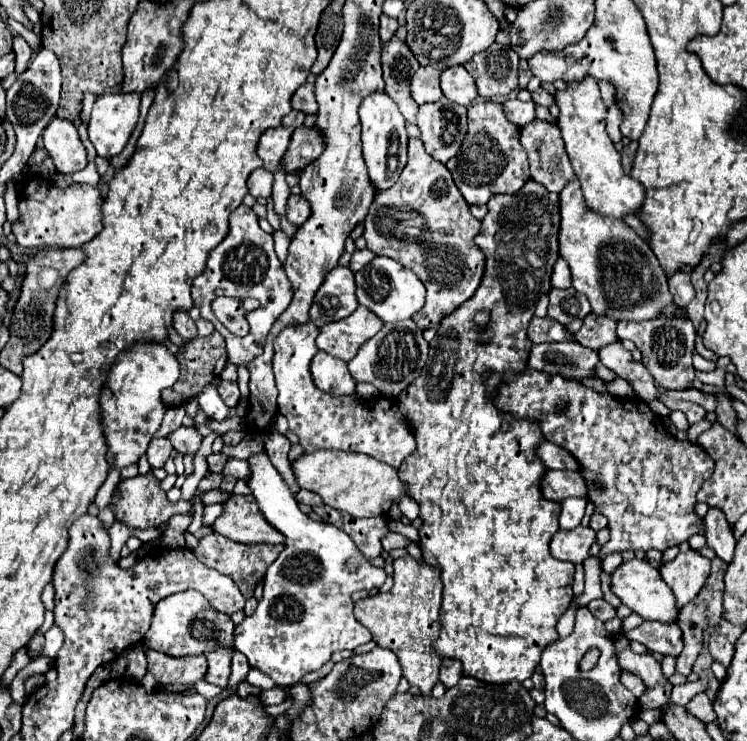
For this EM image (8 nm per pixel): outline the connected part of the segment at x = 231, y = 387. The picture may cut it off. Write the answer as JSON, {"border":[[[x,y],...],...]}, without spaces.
{"border":[[[220,381],[220,383],[218,383],[218,393],[222,395],[222,401],[224,401],[228,407],[236,407],[236,403],[238,403],[238,399],[240,399],[238,383]]]}

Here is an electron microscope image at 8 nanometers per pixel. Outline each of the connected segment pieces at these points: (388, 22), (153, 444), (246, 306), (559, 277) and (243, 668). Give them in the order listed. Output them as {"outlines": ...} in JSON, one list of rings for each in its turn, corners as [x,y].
{"outlines":[[[[388,15],[380,17],[380,39],[382,39],[382,43],[390,41],[394,37],[396,29],[398,29],[398,19],[392,19]]],[[[160,437],[160,439],[152,439],[150,441],[150,447],[146,451],[146,457],[148,457],[148,463],[152,469],[158,469],[158,467],[164,467],[166,459],[170,457],[172,453],[172,445],[166,437]]],[[[218,296],[212,303],[212,311],[228,331],[238,337],[244,337],[249,332],[246,315],[259,306],[260,303],[251,298],[232,299],[232,297]]],[[[558,257],[558,263],[554,263],[554,273],[550,279],[552,287],[556,289],[568,289],[570,287],[570,267],[562,257]]],[[[234,651],[234,657],[232,657],[232,673],[230,673],[230,681],[228,681],[228,687],[234,689],[238,683],[242,683],[246,679],[250,671],[250,663],[246,663],[246,657],[238,651]]]]}

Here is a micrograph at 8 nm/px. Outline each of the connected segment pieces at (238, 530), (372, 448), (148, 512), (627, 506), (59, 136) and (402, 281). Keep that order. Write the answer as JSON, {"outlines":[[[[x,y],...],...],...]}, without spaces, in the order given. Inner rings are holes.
{"outlines":[[[[232,493],[222,505],[224,505],[222,515],[212,523],[212,529],[216,533],[230,537],[232,541],[246,543],[246,545],[252,545],[252,543],[284,543],[284,535],[280,531],[276,531],[274,527],[270,527],[270,523],[260,513],[252,495],[234,495]]],[[[314,323],[290,325],[278,333],[274,339],[274,377],[278,387],[278,411],[288,419],[290,431],[300,439],[300,445],[314,453],[318,449],[336,449],[336,451],[356,451],[366,453],[390,467],[400,467],[400,463],[414,453],[416,441],[414,435],[400,413],[396,401],[378,397],[362,399],[356,395],[332,397],[324,391],[318,391],[312,383],[310,361],[316,355],[316,335],[318,327]]],[[[152,473],[148,475],[138,475],[134,479],[126,479],[120,483],[120,487],[116,489],[120,491],[118,493],[118,499],[114,499],[114,515],[118,521],[126,523],[128,527],[136,527],[136,529],[150,529],[150,527],[158,527],[160,523],[168,521],[172,515],[186,515],[186,513],[192,513],[192,503],[190,501],[176,501],[176,503],[170,503],[166,499],[166,493],[160,489],[160,483],[154,479]]],[[[526,367],[522,375],[502,375],[498,399],[492,399],[492,403],[496,403],[502,413],[510,411],[510,415],[518,415],[518,419],[530,419],[538,423],[546,441],[560,445],[562,449],[570,451],[574,459],[578,459],[580,475],[586,479],[588,487],[586,499],[594,503],[594,511],[608,519],[610,527],[610,541],[602,547],[602,557],[628,549],[664,551],[684,543],[696,533],[704,533],[704,523],[700,517],[696,517],[694,505],[700,485],[714,471],[714,461],[698,445],[690,445],[688,441],[672,437],[646,401],[602,395],[590,387],[584,387],[576,379],[562,379],[562,375],[542,375],[542,371]],[[566,401],[568,407],[564,411],[556,411],[556,407],[564,405]]],[[[54,117],[52,123],[44,129],[42,141],[58,173],[68,175],[86,167],[86,149],[78,137],[76,127],[70,121]]],[[[376,257],[368,267],[354,273],[354,281],[358,287],[356,289],[358,303],[370,309],[374,315],[378,315],[384,323],[410,319],[424,305],[426,291],[422,281],[412,271],[406,271],[398,261],[394,263],[394,259],[390,257]]]]}

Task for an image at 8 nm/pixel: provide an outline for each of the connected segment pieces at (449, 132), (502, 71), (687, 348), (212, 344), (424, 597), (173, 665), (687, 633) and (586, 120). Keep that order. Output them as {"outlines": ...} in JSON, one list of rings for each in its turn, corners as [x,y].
{"outlines":[[[[446,97],[418,109],[416,125],[420,129],[420,141],[436,161],[446,165],[460,149],[466,135],[466,111],[466,107]]],[[[492,43],[486,51],[474,55],[474,59],[470,59],[464,69],[474,77],[478,95],[484,99],[500,99],[510,95],[516,87],[518,87],[518,55],[500,43]]],[[[650,319],[642,323],[626,323],[618,321],[616,327],[618,339],[630,339],[644,355],[644,367],[664,389],[690,389],[694,379],[692,367],[692,351],[696,329],[690,319]]],[[[214,331],[208,337],[196,337],[190,343],[184,343],[184,347],[178,351],[178,361],[180,361],[180,377],[174,383],[174,387],[170,387],[170,391],[174,395],[168,395],[168,389],[162,391],[162,403],[166,403],[166,407],[180,407],[186,401],[194,399],[208,383],[216,381],[220,371],[224,369],[228,355],[226,355],[226,347],[224,347],[224,337]]],[[[408,555],[396,559],[392,563],[392,567],[394,567],[394,575],[392,575],[394,587],[384,595],[370,595],[366,599],[360,599],[354,605],[354,615],[366,629],[372,631],[372,637],[380,647],[386,647],[398,655],[408,683],[412,687],[418,687],[424,695],[430,695],[432,687],[438,683],[438,671],[440,671],[440,663],[442,663],[442,657],[434,649],[434,641],[438,639],[438,633],[440,633],[440,603],[442,603],[440,569],[434,565],[428,565],[424,561],[416,561]]],[[[146,651],[148,657],[148,671],[156,677],[158,683],[184,683],[192,685],[206,675],[206,657],[170,657],[162,655],[160,651]]],[[[714,557],[712,561],[712,569],[710,569],[710,575],[708,575],[708,581],[706,585],[702,587],[702,591],[686,605],[682,607],[678,619],[676,619],[676,625],[682,629],[682,639],[684,639],[684,649],[682,653],[678,655],[678,663],[676,663],[676,671],[682,673],[684,677],[692,673],[692,663],[696,661],[700,649],[702,649],[702,643],[704,643],[704,635],[706,633],[716,633],[716,625],[722,621],[722,595],[724,595],[724,573],[728,569],[728,565]]],[[[590,75],[580,83],[568,83],[568,89],[556,91],[554,101],[560,109],[558,125],[566,143],[566,153],[582,185],[586,205],[614,219],[624,219],[626,213],[638,213],[642,199],[646,199],[646,189],[642,187],[642,183],[634,181],[628,173],[624,173],[620,153],[614,149],[614,143],[604,131],[606,105],[600,99],[598,83]]]]}

